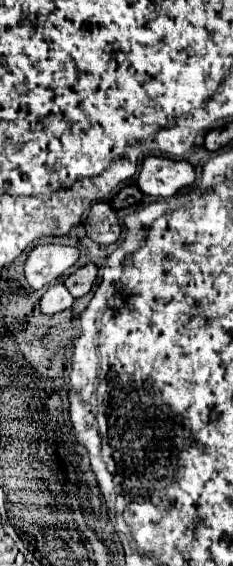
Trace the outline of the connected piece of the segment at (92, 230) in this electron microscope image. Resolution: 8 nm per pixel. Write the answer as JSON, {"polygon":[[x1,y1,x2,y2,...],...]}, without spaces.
{"polygon":[[104,201,92,205,84,225,86,225,88,237,100,245,116,243,120,239,120,233,122,233,122,225,116,217,116,211]]}

